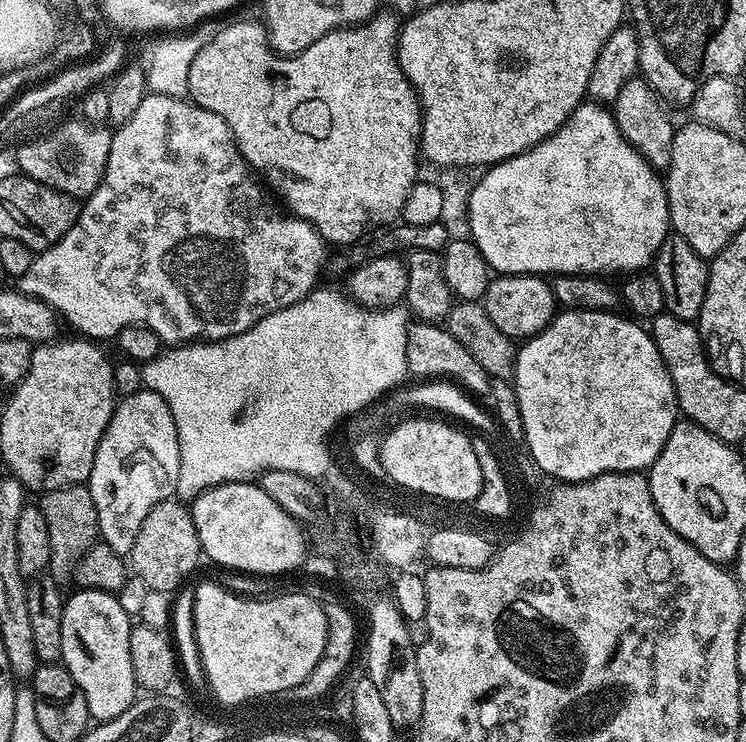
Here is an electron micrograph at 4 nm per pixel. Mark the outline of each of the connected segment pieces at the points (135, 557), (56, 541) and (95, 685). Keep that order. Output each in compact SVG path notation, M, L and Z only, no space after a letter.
M179 499L158 502L142 522L130 555L130 568L145 585L154 592L175 593L175 588L191 574L196 563L202 560L200 539L192 521L191 511Z
M72 485L45 493L40 509L50 530L49 577L59 585L65 585L75 575L78 562L91 550L99 539L98 513L87 485Z
M93 588L73 593L64 602L60 660L82 690L91 719L96 722L113 720L138 699L134 666L130 666L130 634L134 624L128 621L127 610L116 601L113 593Z

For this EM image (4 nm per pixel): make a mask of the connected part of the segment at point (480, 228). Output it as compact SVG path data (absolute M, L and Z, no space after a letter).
M581 102L554 135L547 136L540 144L527 148L525 152L514 158L491 165L483 173L485 176L473 183L468 204L470 238L476 243L478 250L482 250L482 258L486 258L489 268L500 274L549 274L548 272L552 272L551 274L556 276L586 275L612 278L615 272L639 273L655 261L656 252L670 234L668 189L661 173L645 162L644 156L638 154L638 150L634 150L630 142L626 142L626 138L618 130L615 115L604 108L607 107L600 102Z

